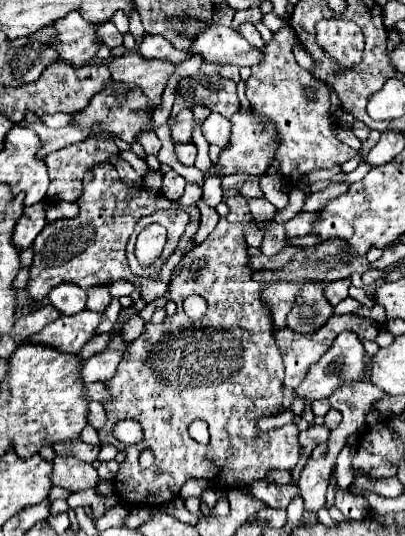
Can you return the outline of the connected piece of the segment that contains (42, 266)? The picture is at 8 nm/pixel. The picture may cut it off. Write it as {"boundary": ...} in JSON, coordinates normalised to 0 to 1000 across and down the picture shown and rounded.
{"boundary":[[[277,304],[227,312],[207,330],[207,360],[193,371],[198,401],[168,412],[133,412],[109,424],[109,431],[84,446],[84,483],[74,494],[74,521],[64,528],[69,558],[94,569],[123,547],[128,535],[153,524],[198,532],[202,539],[237,532],[277,532],[286,524],[321,524],[331,535],[351,539],[351,554],[370,565],[380,554],[405,554],[415,524],[341,517],[321,506],[311,487],[311,453],[331,420],[356,405],[395,390],[440,386],[440,379],[400,371],[370,360],[351,341],[321,349],[286,330],[286,312]]]}

